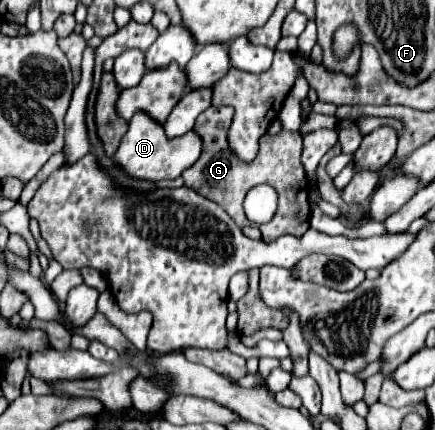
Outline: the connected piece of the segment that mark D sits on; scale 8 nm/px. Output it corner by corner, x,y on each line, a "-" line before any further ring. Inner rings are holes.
140,111
130,119
128,133
124,135
114,159
118,165
126,169
128,175
136,179
148,179
148,181
162,181
162,179
176,179
184,169
188,169
196,159
200,157
202,139
196,131
188,131
182,137
170,139
162,127
162,123
156,123
150,119
148,113

